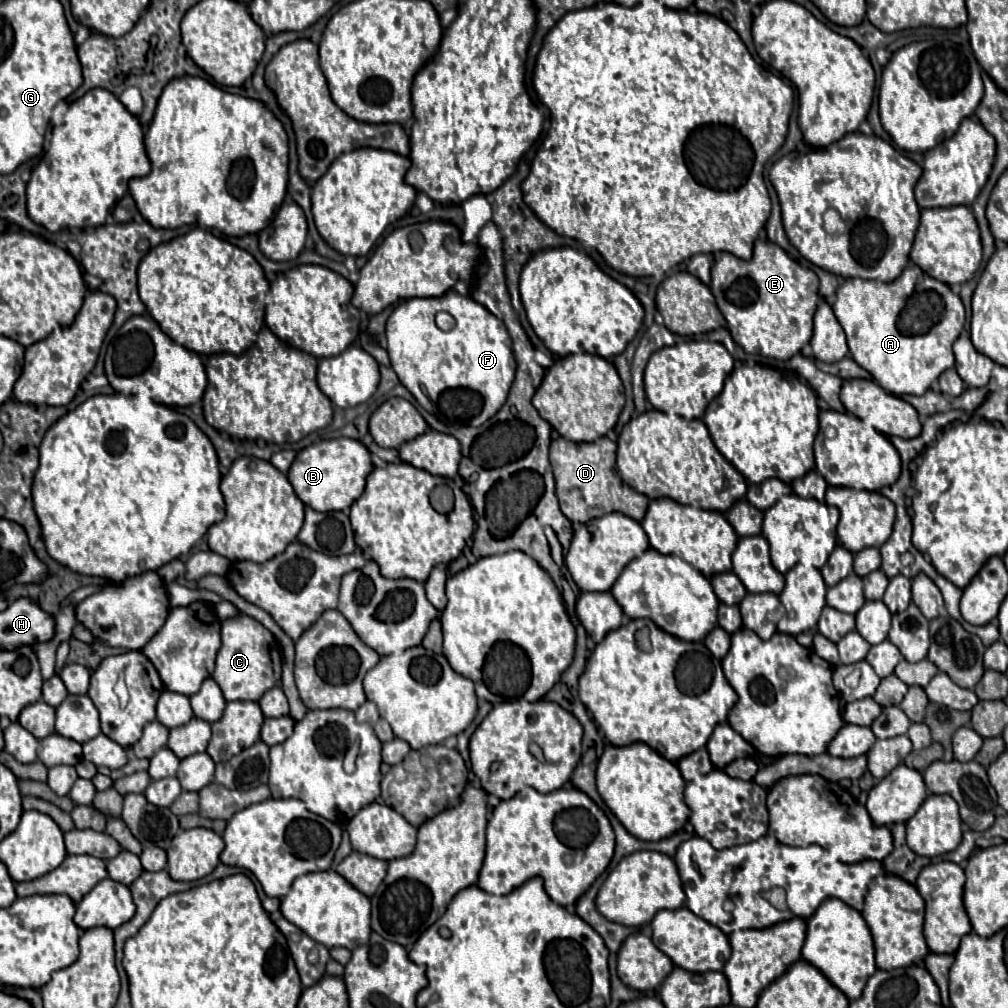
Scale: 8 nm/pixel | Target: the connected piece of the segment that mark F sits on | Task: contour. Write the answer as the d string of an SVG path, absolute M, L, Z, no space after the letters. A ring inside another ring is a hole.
M447 291L439 299L407 299L397 305L395 311L389 315L385 337L391 367L397 373L399 381L411 391L417 403L429 413L433 413L437 419L447 419L457 425L479 427L489 421L505 403L511 381L515 377L515 359L511 351L509 333L493 313L489 313L469 295ZM437 311L447 311L455 319L455 327L449 331L441 331L435 325Z

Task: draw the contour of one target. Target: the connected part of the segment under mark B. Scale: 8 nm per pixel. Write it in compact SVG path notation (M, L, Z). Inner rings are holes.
M349 437L325 439L321 443L313 443L313 445L305 447L303 451L299 451L295 461L293 459L295 459L295 451L293 449L283 449L283 451L277 451L271 457L271 463L283 473L289 471L287 477L289 477L297 497L307 507L313 507L315 511L343 511L343 509L349 509L351 503L363 493L365 479L367 479L369 471L373 469L371 453L367 451L367 447L361 441L349 439Z

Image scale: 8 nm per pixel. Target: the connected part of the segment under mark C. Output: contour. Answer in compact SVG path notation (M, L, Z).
M245 613L229 617L221 623L221 649L217 653L217 667L213 679L221 687L227 701L259 701L261 695L275 687L281 679L281 653L269 629Z

